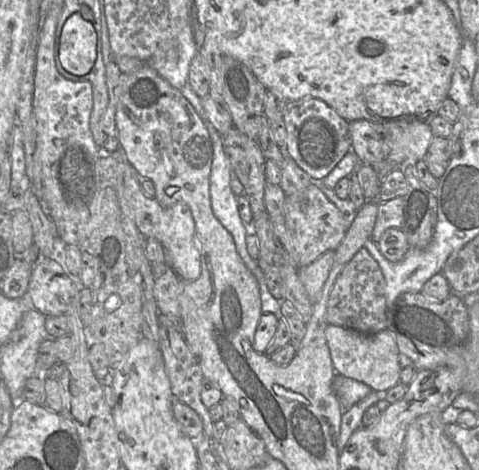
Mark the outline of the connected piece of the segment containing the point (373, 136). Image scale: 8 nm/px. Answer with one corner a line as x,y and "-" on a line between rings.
355,120
349,122
349,133
351,137
351,150
358,156
359,162
373,165
383,160
383,140
378,134
378,122
368,120

